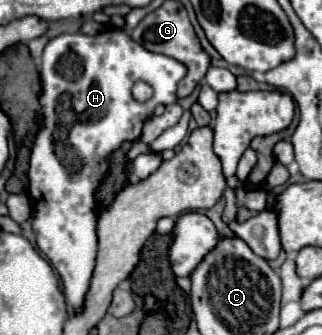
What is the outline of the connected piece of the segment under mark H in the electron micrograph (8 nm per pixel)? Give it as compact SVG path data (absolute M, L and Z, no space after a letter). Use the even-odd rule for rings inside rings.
M105 29L99 32L97 35L90 36L84 35L84 33L64 33L64 35L58 35L54 39L48 41L48 45L44 47L44 55L42 55L42 69L40 69L40 77L42 77L42 85L44 85L44 93L40 95L40 105L42 105L42 117L44 117L44 125L40 127L40 133L36 135L36 141L34 141L34 147L32 147L32 155L30 155L30 171L28 171L28 177L30 177L30 191L28 195L32 197L32 203L34 203L34 215L30 217L30 225L32 225L32 231L36 235L36 245L38 249L46 255L48 263L54 267L54 271L60 275L60 281L62 281L62 290L66 299L66 305L68 313L79 313L80 305L84 303L84 293L88 291L88 281L90 281L90 275L92 275L92 269L94 269L94 259L96 259L96 203L94 203L94 191L102 179L102 175L106 173L106 169L86 169L86 165L102 165L106 161L106 157L120 147L122 141L136 141L140 137L140 131L142 131L142 125L148 117L152 117L156 105L170 105L170 103L176 103L176 87L178 83L184 79L186 75L186 67L172 59L172 57L166 57L166 55L158 55L158 53L152 53L148 49L144 49L140 43L136 43L124 29ZM136 81L144 81L148 83L152 89L154 89L154 97L146 103L138 103L132 99L132 85Z

